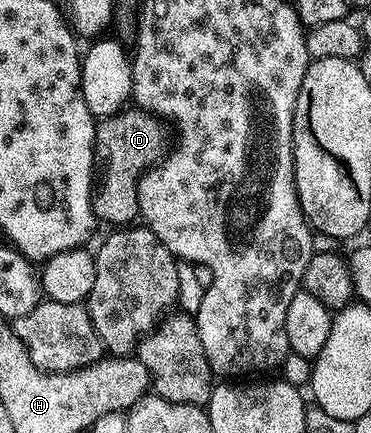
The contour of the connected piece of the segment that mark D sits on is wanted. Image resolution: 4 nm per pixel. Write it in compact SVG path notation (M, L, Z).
M126 109L98 122L98 152L105 154L106 151L109 154L105 176L102 179L100 176L93 201L93 214L102 224L129 225L138 218L140 205L137 186L146 172L158 166L167 155L164 126L166 124L154 112L140 109Z

